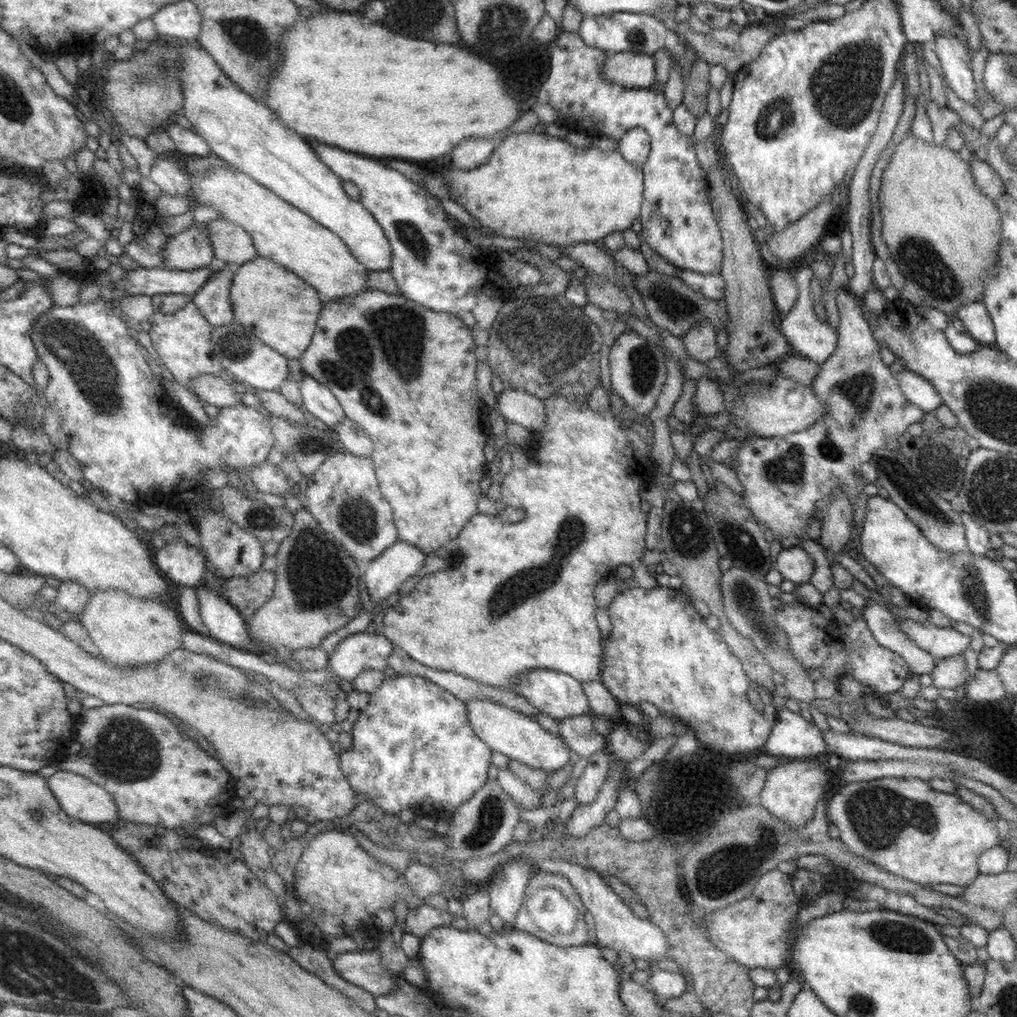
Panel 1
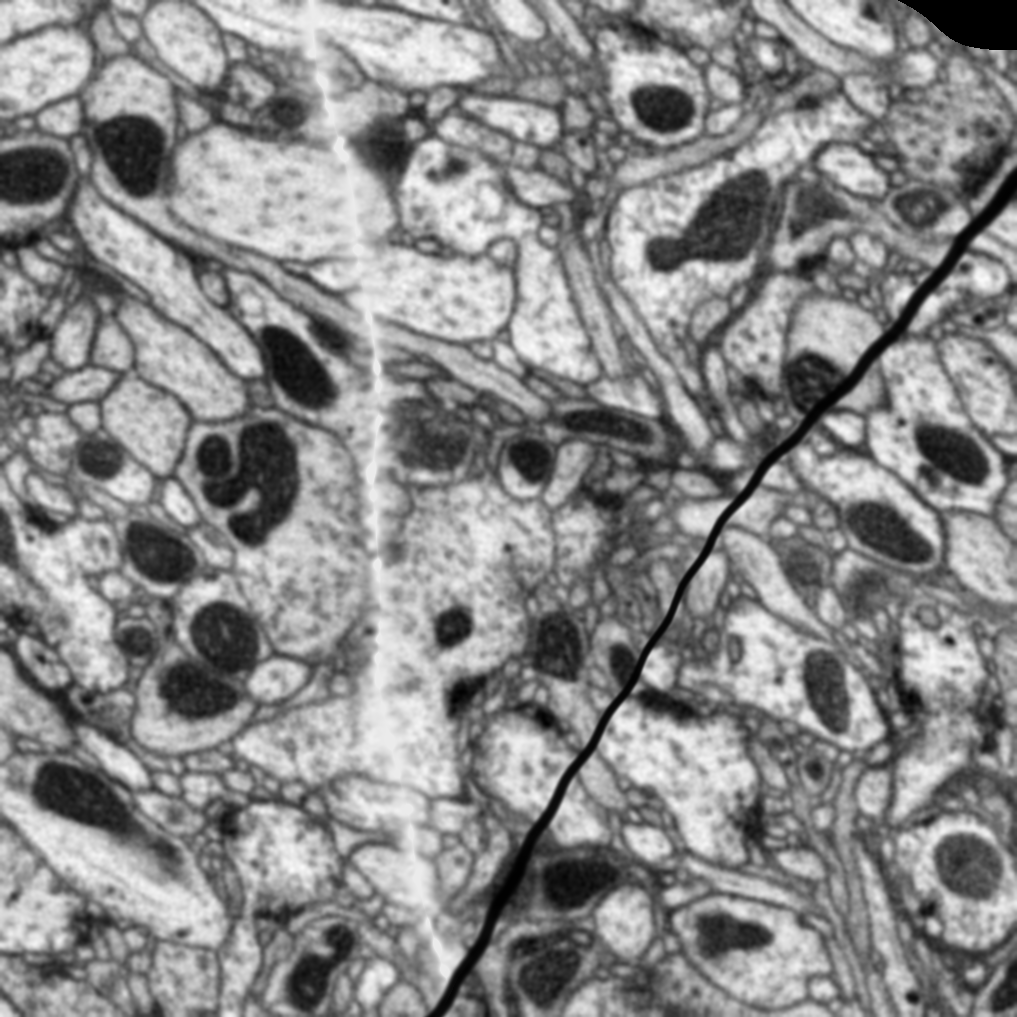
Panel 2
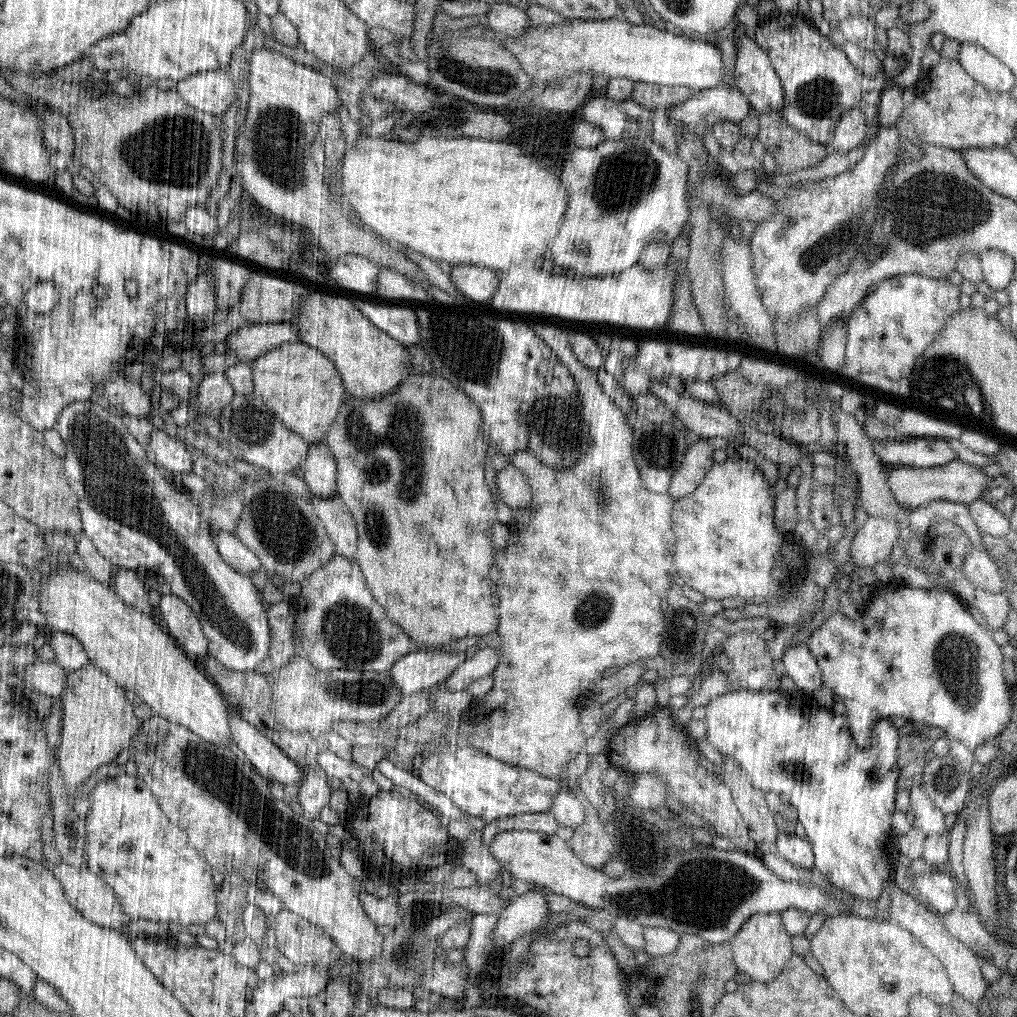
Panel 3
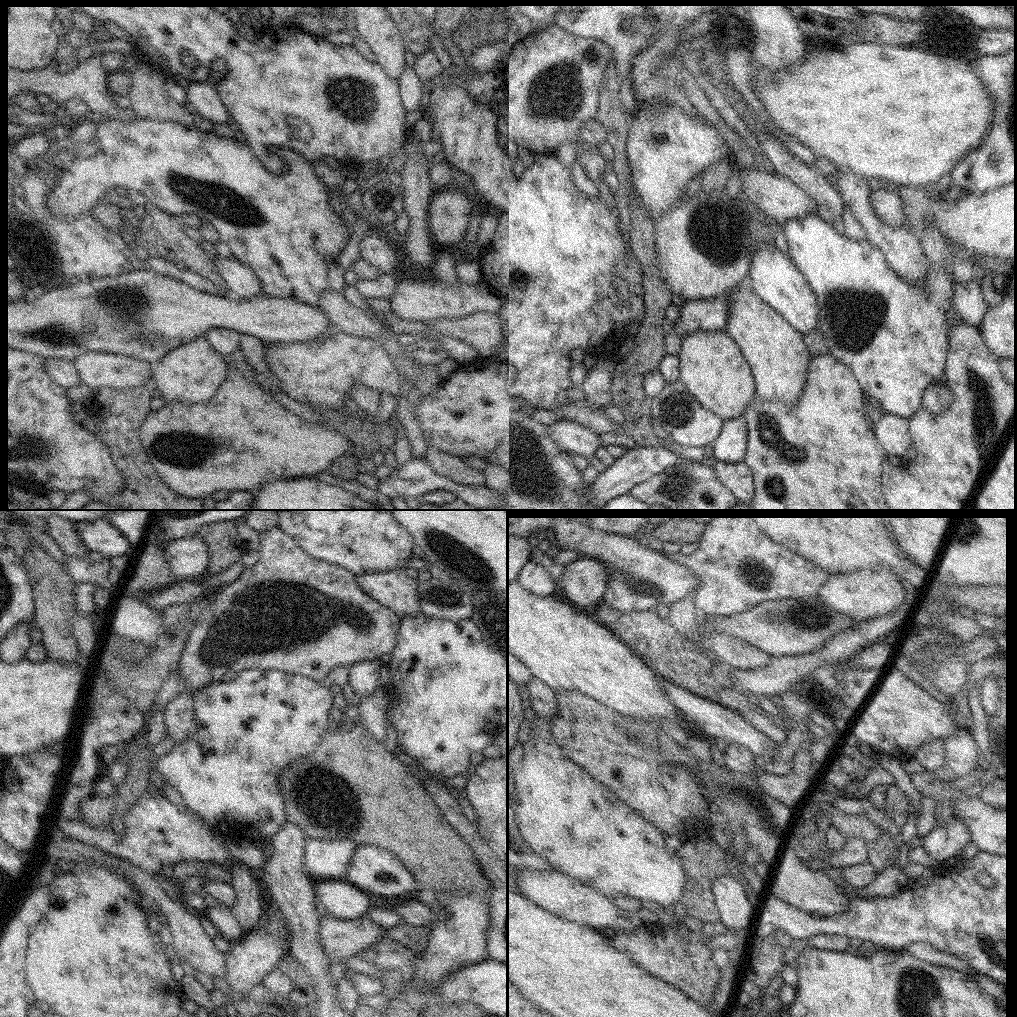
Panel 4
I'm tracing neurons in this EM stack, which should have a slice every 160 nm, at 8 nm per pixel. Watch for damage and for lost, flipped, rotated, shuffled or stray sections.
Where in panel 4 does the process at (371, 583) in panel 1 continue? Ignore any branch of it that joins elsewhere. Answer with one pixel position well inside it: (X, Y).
(875, 591)

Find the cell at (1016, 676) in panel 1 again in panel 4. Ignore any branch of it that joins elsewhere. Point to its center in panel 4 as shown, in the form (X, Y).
(450, 214)

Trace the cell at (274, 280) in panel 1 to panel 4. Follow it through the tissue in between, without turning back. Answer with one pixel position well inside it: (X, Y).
(715, 370)

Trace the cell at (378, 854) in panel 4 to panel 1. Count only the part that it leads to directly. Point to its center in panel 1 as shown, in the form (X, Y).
(976, 323)

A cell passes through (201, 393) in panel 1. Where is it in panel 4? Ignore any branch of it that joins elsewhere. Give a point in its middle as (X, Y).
(580, 440)

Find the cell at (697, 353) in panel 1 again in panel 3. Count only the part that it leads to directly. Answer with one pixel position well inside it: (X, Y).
(696, 462)

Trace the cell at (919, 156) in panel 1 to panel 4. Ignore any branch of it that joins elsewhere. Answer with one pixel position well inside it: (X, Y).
(352, 787)

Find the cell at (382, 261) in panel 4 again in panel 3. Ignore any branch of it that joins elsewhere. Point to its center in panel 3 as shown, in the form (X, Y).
(926, 816)

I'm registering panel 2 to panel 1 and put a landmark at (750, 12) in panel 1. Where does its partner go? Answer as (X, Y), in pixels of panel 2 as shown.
(625, 141)

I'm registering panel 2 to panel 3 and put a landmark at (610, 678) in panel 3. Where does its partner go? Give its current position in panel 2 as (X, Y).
(480, 683)

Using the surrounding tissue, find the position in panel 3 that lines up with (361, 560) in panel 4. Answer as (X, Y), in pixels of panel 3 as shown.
(995, 149)

